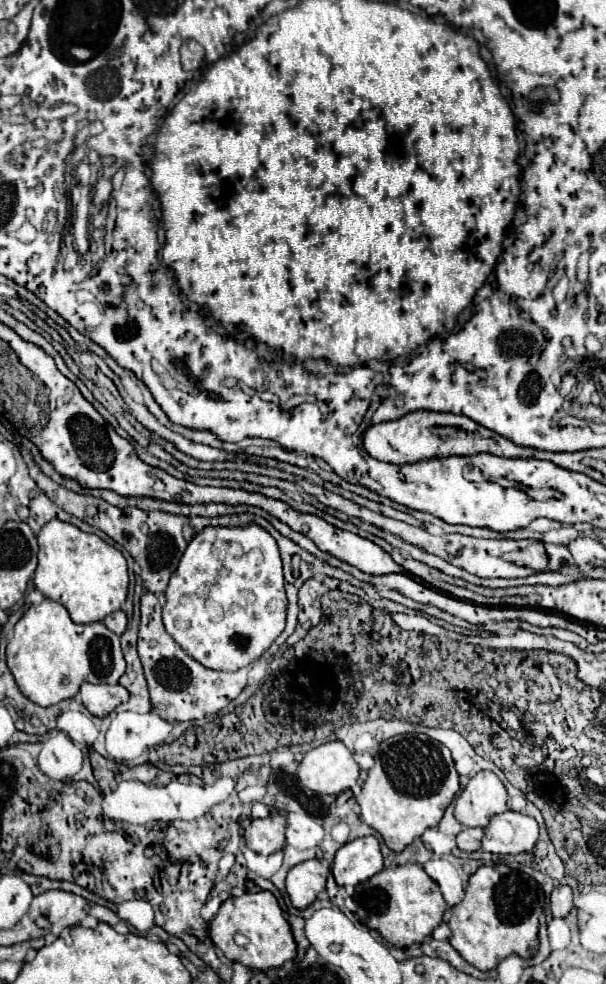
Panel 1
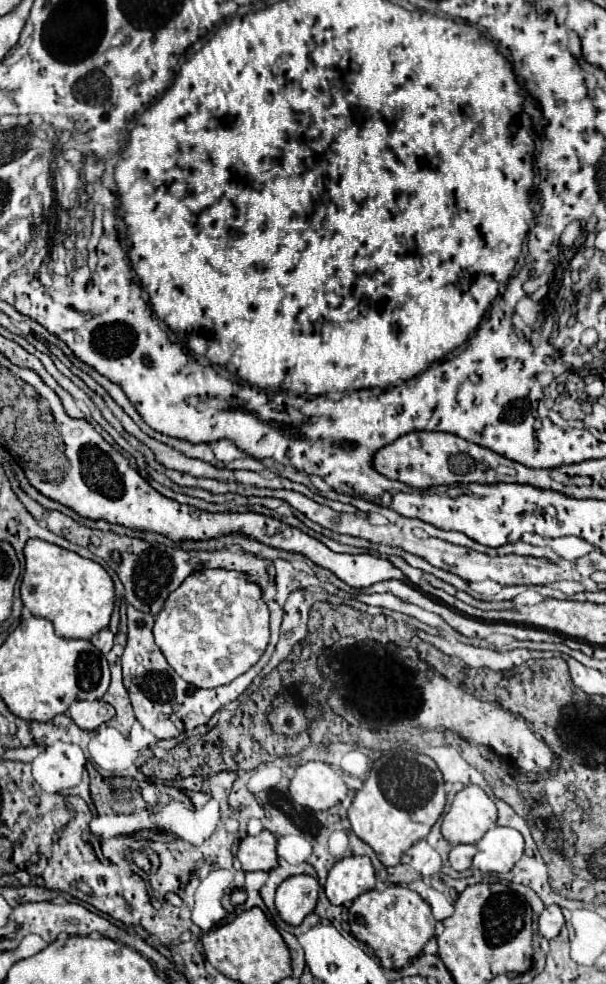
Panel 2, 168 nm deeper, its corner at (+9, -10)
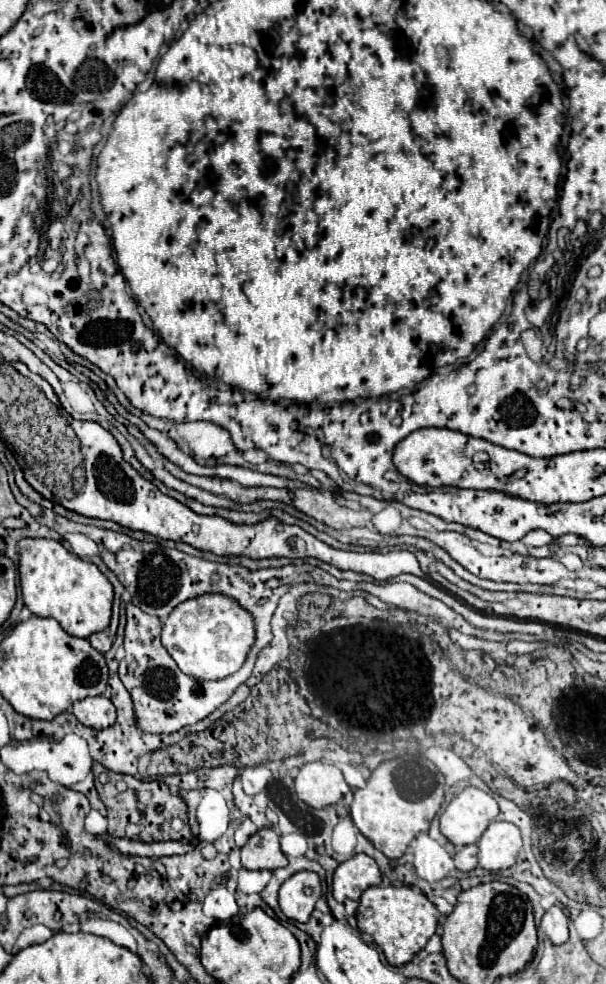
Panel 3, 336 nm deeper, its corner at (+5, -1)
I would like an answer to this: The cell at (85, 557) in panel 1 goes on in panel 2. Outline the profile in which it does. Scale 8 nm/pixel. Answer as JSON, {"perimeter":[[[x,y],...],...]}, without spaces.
{"perimeter":[[[31,538],[23,554],[25,574],[21,582],[21,600],[33,616],[51,620],[57,636],[71,640],[89,640],[109,626],[115,588],[103,566],[39,538]]]}

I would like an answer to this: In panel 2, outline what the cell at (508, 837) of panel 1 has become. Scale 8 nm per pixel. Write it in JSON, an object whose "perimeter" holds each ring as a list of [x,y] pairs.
{"perimeter":[[[493,826],[479,842],[473,866],[481,872],[505,874],[523,856],[523,836],[515,828]]]}

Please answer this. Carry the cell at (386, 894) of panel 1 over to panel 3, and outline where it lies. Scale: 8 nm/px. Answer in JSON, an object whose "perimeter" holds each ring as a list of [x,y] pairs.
{"perimeter":[[[377,885],[377,887],[369,887],[363,891],[355,917],[357,917],[359,931],[369,933],[373,937],[373,941],[381,947],[389,965],[401,967],[401,965],[409,963],[413,959],[413,955],[417,955],[425,947],[429,937],[435,933],[441,913],[415,887]]]}

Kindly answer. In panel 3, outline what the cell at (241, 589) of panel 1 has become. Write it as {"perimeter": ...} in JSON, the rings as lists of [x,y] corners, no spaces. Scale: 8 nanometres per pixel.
{"perimeter":[[[203,593],[179,603],[169,613],[163,625],[161,643],[183,673],[205,681],[225,679],[241,669],[255,643],[255,619],[251,611],[241,607],[233,597]]]}

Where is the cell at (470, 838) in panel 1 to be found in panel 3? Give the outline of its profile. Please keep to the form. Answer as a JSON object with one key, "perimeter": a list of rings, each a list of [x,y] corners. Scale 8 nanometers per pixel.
{"perimeter":[[[465,845],[455,855],[455,867],[459,871],[471,871],[477,867],[477,845]]]}

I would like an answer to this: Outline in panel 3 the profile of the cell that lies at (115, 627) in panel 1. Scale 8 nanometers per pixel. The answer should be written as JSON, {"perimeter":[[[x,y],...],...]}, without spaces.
{"perimeter":[[[107,631],[93,633],[93,635],[89,637],[89,641],[91,641],[91,645],[93,645],[97,651],[101,651],[101,653],[107,653],[107,651],[111,649],[111,645],[113,645],[113,641],[111,641],[109,635],[107,635]]]}

